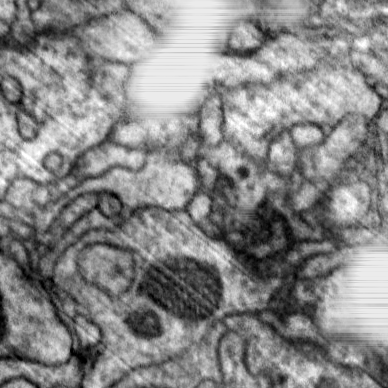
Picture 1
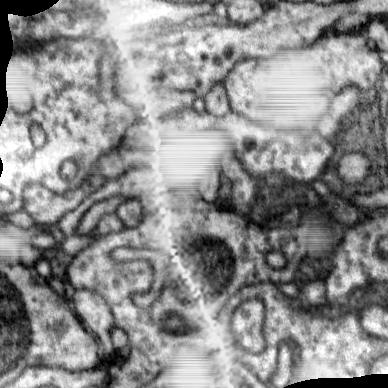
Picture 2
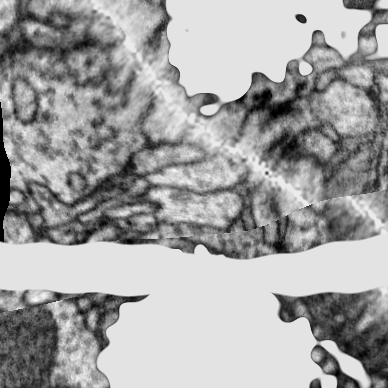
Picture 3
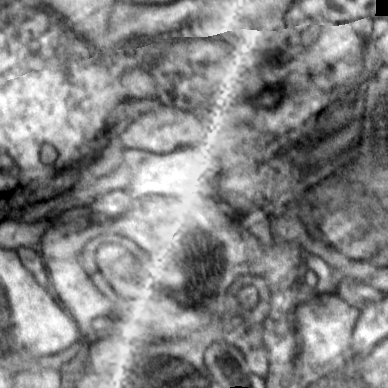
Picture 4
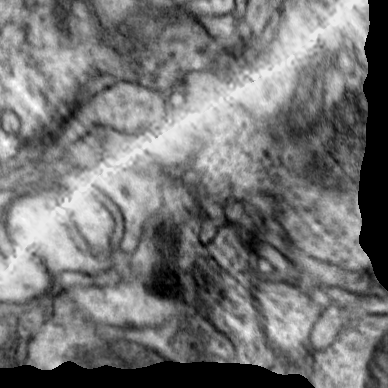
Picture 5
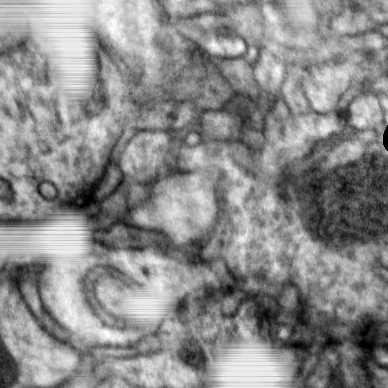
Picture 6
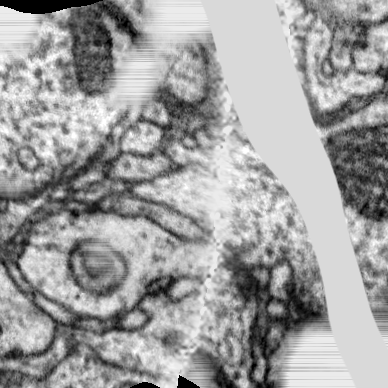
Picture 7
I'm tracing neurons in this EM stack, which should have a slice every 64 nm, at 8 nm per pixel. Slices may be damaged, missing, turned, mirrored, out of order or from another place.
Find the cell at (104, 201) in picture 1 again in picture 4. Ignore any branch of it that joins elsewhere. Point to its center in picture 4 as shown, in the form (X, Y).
(113, 204)

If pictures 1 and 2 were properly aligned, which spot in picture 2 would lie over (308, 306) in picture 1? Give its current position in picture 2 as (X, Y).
(322, 273)

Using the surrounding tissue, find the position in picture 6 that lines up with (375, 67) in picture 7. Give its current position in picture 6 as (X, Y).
(334, 109)

